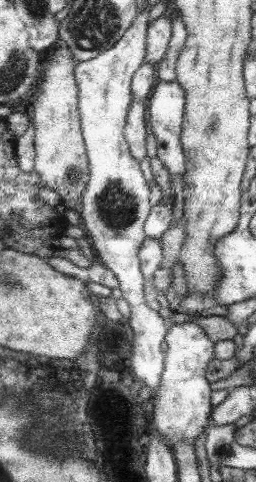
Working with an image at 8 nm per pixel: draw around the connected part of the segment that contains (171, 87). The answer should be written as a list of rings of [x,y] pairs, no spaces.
[[[176,82],[157,83],[153,87],[150,95],[147,97],[147,105],[149,114],[146,117],[146,124],[150,133],[155,135],[157,143],[158,161],[164,163],[165,169],[168,169],[169,177],[179,175],[183,177],[186,171],[185,153],[183,147],[180,145],[180,135],[183,131],[184,122],[184,90]]]

